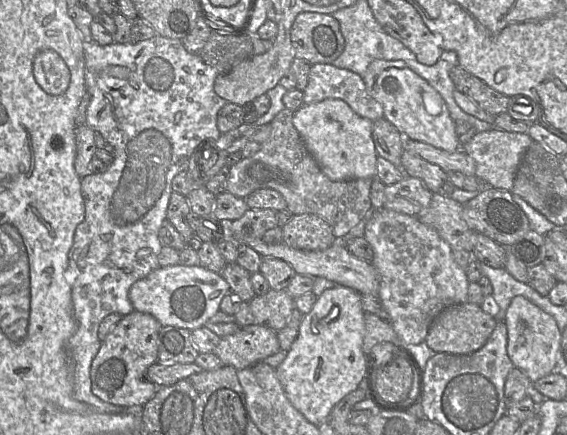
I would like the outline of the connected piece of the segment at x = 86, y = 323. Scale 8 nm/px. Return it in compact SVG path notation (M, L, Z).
M156 35L150 39L131 43L116 43L115 41L108 45L99 45L94 41L84 41L84 59L85 59L85 86L90 97L90 102L86 113L85 124L100 133L113 146L113 161L106 167L102 173L92 173L81 178L81 193L85 204L84 220L77 226L71 249L68 253L68 275L71 283L71 299L73 313L76 320L76 329L68 340L68 351L73 360L73 393L77 401L85 403L90 408L101 413L132 412L141 416L143 406L122 407L101 400L93 394L91 389L90 367L91 363L99 351L101 341L98 337L98 327L101 321L111 313L117 313L125 316L134 311L129 299L130 287L146 277L149 273L157 269L158 254L162 248L159 239L159 230L165 220L167 220L167 209L172 190L172 180L181 171L186 171L188 161L196 149L203 141L208 139L218 139L222 134L217 127L217 115L219 110L228 102L218 96L214 90L214 82L218 76L218 71L207 65L198 54L188 52L180 39L166 38Z

